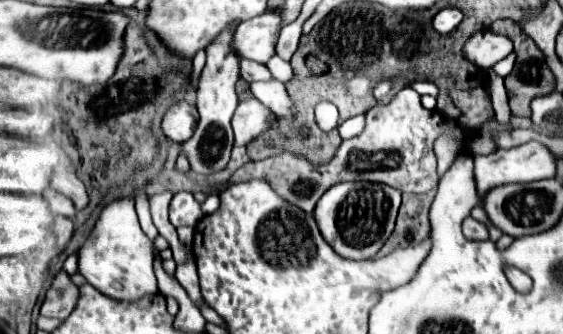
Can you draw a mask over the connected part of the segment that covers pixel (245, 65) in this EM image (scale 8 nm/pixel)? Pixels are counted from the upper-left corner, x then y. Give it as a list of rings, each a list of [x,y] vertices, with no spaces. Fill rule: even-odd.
[[[242,59],[240,61],[240,77],[246,79],[248,83],[254,83],[254,81],[270,81],[272,73],[268,71],[266,65],[254,63],[250,59]]]

